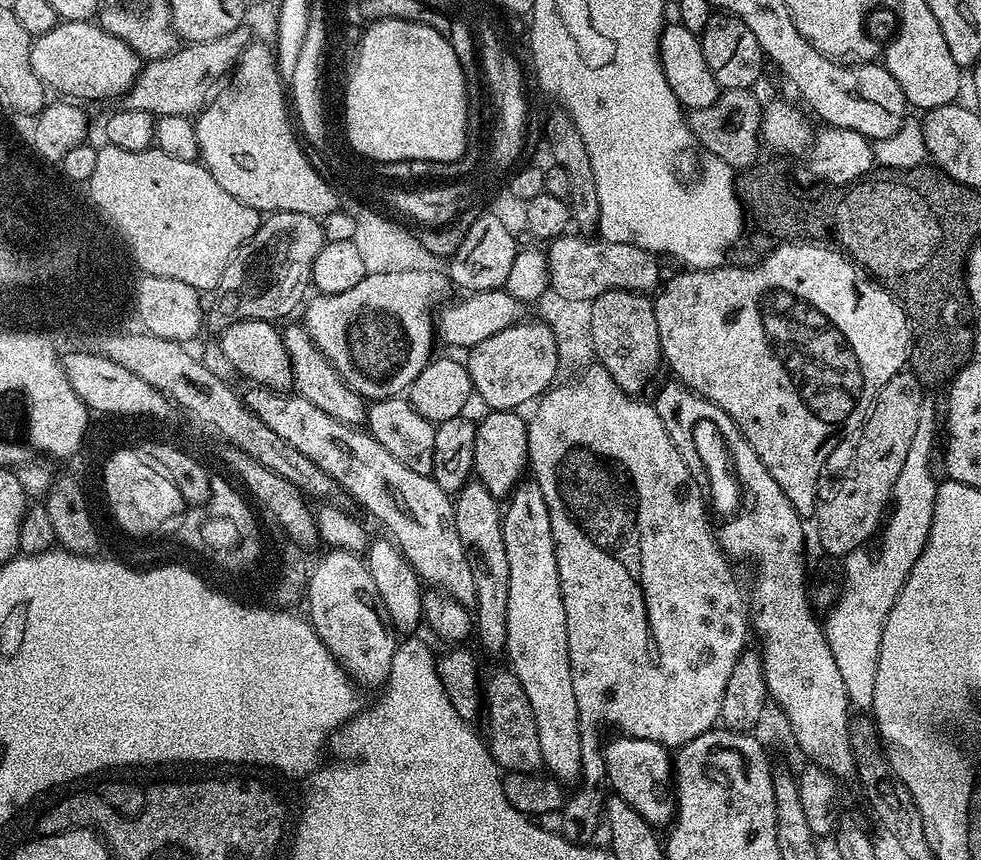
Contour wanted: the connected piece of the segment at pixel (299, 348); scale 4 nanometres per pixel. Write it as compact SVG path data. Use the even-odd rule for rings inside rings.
M296 324L284 328L282 335L288 355L290 355L293 389L299 396L306 398L308 402L318 407L318 410L325 411L330 418L338 418L338 422L360 426L366 420L366 401L359 396L330 366L329 360L318 350L315 342L303 328L303 325Z

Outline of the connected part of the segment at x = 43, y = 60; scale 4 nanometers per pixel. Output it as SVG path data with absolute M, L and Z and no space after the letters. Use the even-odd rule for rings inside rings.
M92 20L57 22L50 34L33 39L30 62L45 89L52 91L53 88L64 95L61 97L76 102L123 97L136 81L142 67L142 58L133 48L126 47Z

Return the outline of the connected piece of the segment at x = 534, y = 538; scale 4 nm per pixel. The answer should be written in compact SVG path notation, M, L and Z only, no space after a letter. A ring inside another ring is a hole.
M528 478L516 485L514 491L507 497L506 507L502 512L502 523L504 541L506 542L506 558L510 562L510 598L506 602L506 646L504 647L506 657L508 656L508 663L506 664L518 682L522 684L528 702L530 702L530 708L533 710L535 725L538 728L539 749L542 750L543 767L561 782L567 782L567 780L576 782L579 781L582 770L582 738L580 737L578 702L574 699L574 682L570 678L570 654L568 653L568 639L566 638L566 606L562 606L562 590L558 578L558 562L554 554L554 538L550 530L550 514L546 510L546 498L542 498L542 490L536 484L535 479Z

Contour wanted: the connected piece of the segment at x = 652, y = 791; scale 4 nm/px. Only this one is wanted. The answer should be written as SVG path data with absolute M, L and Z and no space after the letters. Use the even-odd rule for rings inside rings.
M613 735L613 740L603 745L606 784L615 795L634 806L646 822L653 826L671 825L676 815L674 795L674 760L669 749L648 736Z

